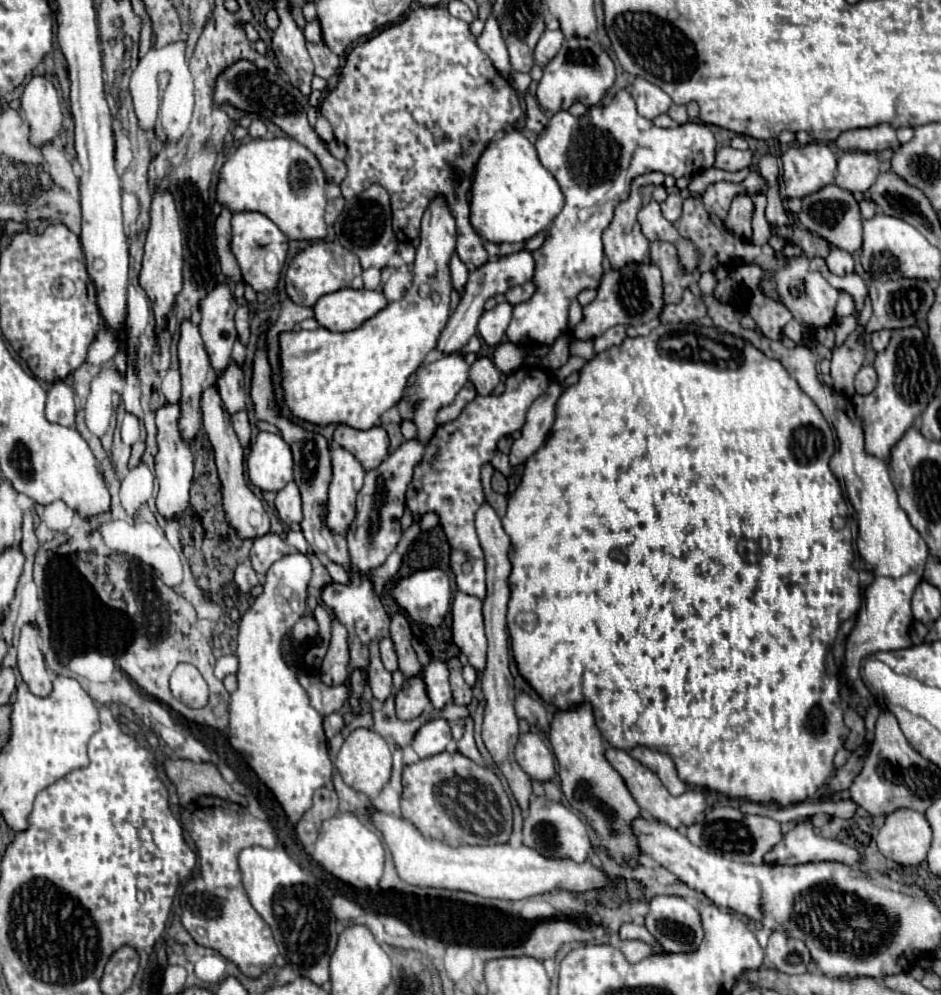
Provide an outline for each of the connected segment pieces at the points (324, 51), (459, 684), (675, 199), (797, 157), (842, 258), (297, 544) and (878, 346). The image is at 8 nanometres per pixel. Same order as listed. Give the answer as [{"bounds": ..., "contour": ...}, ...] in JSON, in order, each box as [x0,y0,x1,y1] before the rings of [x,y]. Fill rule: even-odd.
[{"bounds":[306,42,340,78],"contour":[[[308,42],[306,48],[310,50],[310,54],[312,54],[312,58],[314,58],[314,66],[316,66],[316,74],[318,74],[318,76],[330,78],[330,76],[338,70],[338,66],[340,66],[338,56],[332,54],[322,42],[320,42],[320,44]]]},{"bounds":[448,658,472,706],"contour":[[[458,658],[448,660],[448,668],[450,668],[450,686],[452,686],[454,704],[468,706],[472,702],[472,688],[462,680],[462,664],[460,664],[460,660]]]},{"bounds":[660,194,682,222],"contour":[[[670,194],[660,206],[662,206],[662,214],[666,216],[666,220],[676,222],[682,214],[682,196],[680,194]]]},{"bounds":[780,142,836,202],"contour":[[[810,142],[806,146],[788,148],[782,154],[782,174],[780,182],[780,198],[786,202],[788,198],[810,196],[810,192],[818,192],[826,184],[832,184],[836,176],[836,154],[818,142]]]},{"bounds":[826,248,854,276],"contour":[[[832,248],[830,254],[826,256],[826,266],[832,274],[844,276],[844,274],[852,274],[854,272],[854,258],[850,252],[840,250],[840,248]]]},{"bounds":[286,531,311,554],"contour":[[[289,531],[286,536],[286,542],[299,552],[304,552],[306,554],[311,553],[309,544],[307,543],[301,531]]]},{"bounds":[870,330,892,352],"contour":[[[878,330],[878,332],[874,332],[874,334],[870,336],[874,350],[876,350],[876,352],[884,352],[884,350],[886,350],[886,344],[890,342],[890,336],[892,336],[890,330]]]}]

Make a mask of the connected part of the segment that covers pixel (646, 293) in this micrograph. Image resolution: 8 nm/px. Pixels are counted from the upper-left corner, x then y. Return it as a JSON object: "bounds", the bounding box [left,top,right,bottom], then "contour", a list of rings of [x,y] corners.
{"bounds":[574,264,664,340],"contour":[[[628,264],[622,270],[606,270],[598,288],[598,296],[584,308],[584,318],[576,324],[574,338],[578,340],[592,340],[604,334],[608,328],[622,324],[622,326],[640,326],[660,316],[664,308],[662,300],[662,278],[654,264]]]}

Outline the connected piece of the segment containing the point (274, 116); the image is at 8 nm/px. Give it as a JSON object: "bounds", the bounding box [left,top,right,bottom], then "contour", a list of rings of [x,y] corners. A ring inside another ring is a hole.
{"bounds":[214,60,346,184],"contour":[[[240,60],[236,64],[232,64],[228,70],[224,70],[220,76],[218,76],[218,82],[216,82],[216,90],[214,90],[214,98],[216,98],[216,104],[222,104],[222,102],[230,102],[234,104],[236,108],[240,110],[246,110],[246,114],[254,114],[258,118],[268,118],[272,120],[276,126],[280,126],[288,136],[292,136],[294,140],[298,140],[300,144],[304,144],[306,148],[310,148],[320,164],[322,164],[322,170],[326,172],[326,176],[340,184],[344,178],[346,178],[346,166],[342,160],[334,158],[318,140],[316,132],[310,128],[308,124],[308,118],[306,118],[306,104],[308,104],[308,98],[302,96],[302,92],[298,88],[294,88],[290,82],[284,82],[282,78],[278,78],[276,74],[270,74],[270,72],[264,72],[264,70],[258,70],[252,62],[248,60]]]}

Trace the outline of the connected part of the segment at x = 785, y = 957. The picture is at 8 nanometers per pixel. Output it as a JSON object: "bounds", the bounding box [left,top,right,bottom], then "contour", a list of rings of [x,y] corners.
{"bounds":[766,932,812,974],"contour":[[[772,932],[768,946],[766,946],[766,958],[772,962],[772,966],[784,974],[802,974],[812,964],[810,952],[802,940],[794,940],[786,936],[784,932]]]}

